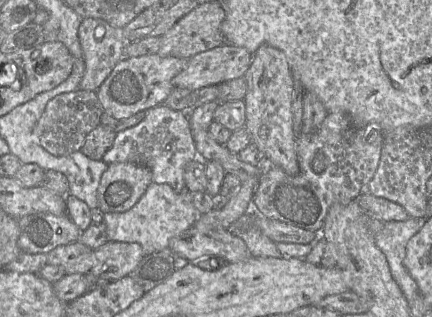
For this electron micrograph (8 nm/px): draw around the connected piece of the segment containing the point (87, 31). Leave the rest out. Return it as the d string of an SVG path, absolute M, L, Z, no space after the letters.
M83 18L78 28L78 37L85 63L79 89L97 91L117 63L125 56L127 43L123 38L122 28L113 27L99 18Z

